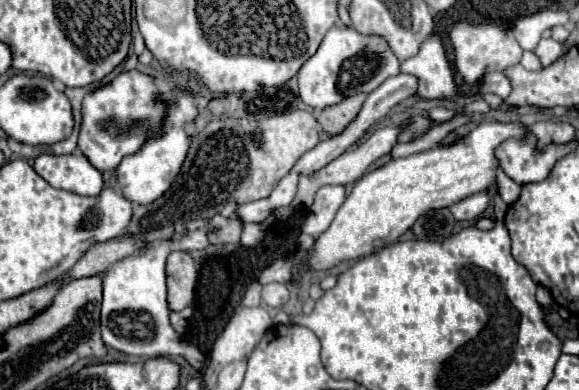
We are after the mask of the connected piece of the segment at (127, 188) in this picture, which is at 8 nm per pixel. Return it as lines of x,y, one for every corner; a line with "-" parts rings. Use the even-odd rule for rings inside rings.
187,92
173,94
173,96
163,94
163,100
167,100
171,104
169,118
165,120
165,126
163,126
165,134
161,138
149,140
149,144
145,144
145,148
141,148
141,152
125,156
125,160
121,160
121,164
115,170
121,194
133,204
155,202
175,180
175,176
181,170
181,164
187,156
187,150
189,150
189,136
183,132
183,126
185,126
185,122
191,122
197,116
193,96

